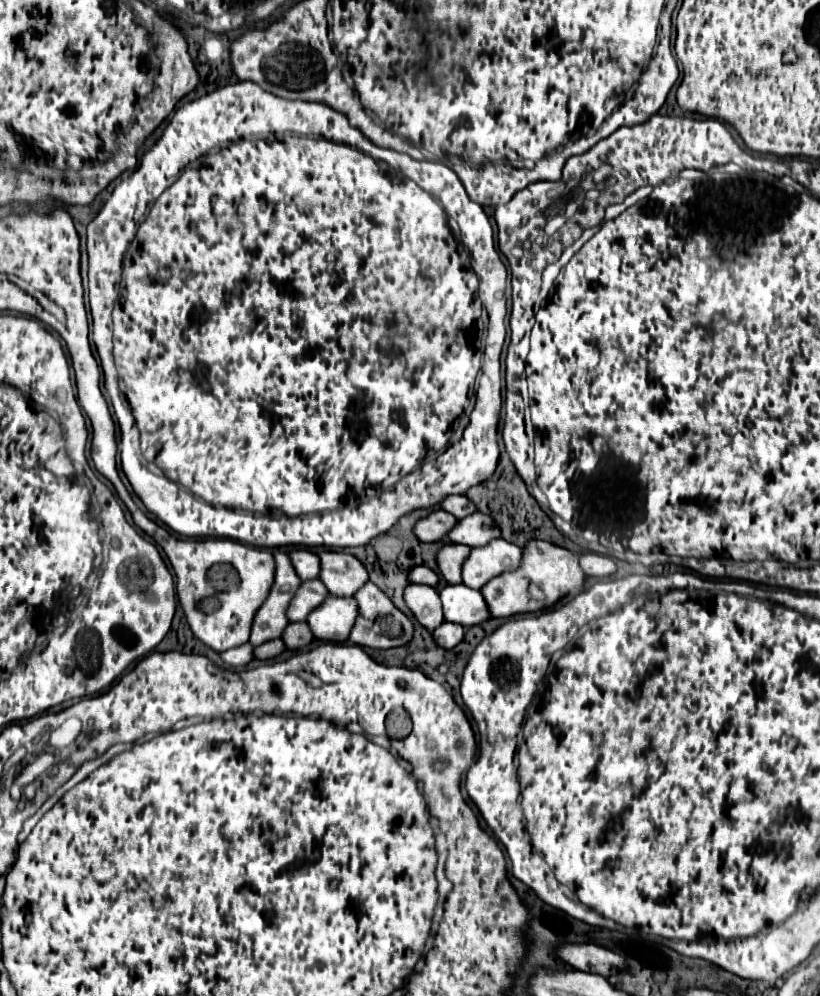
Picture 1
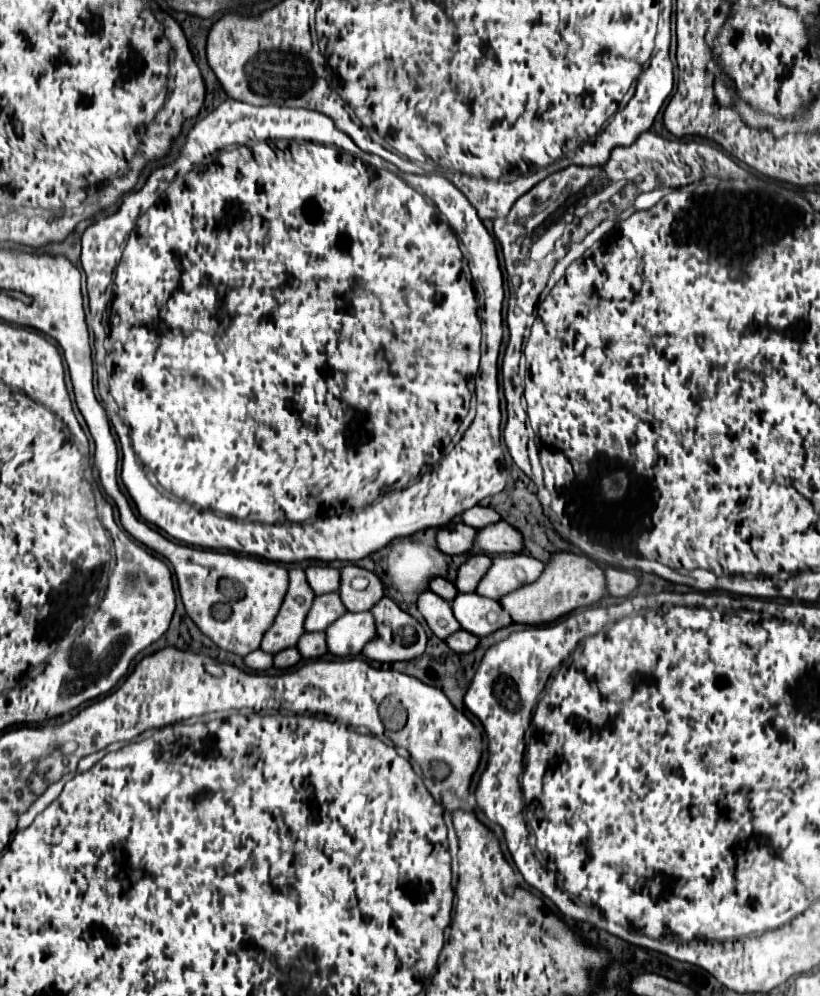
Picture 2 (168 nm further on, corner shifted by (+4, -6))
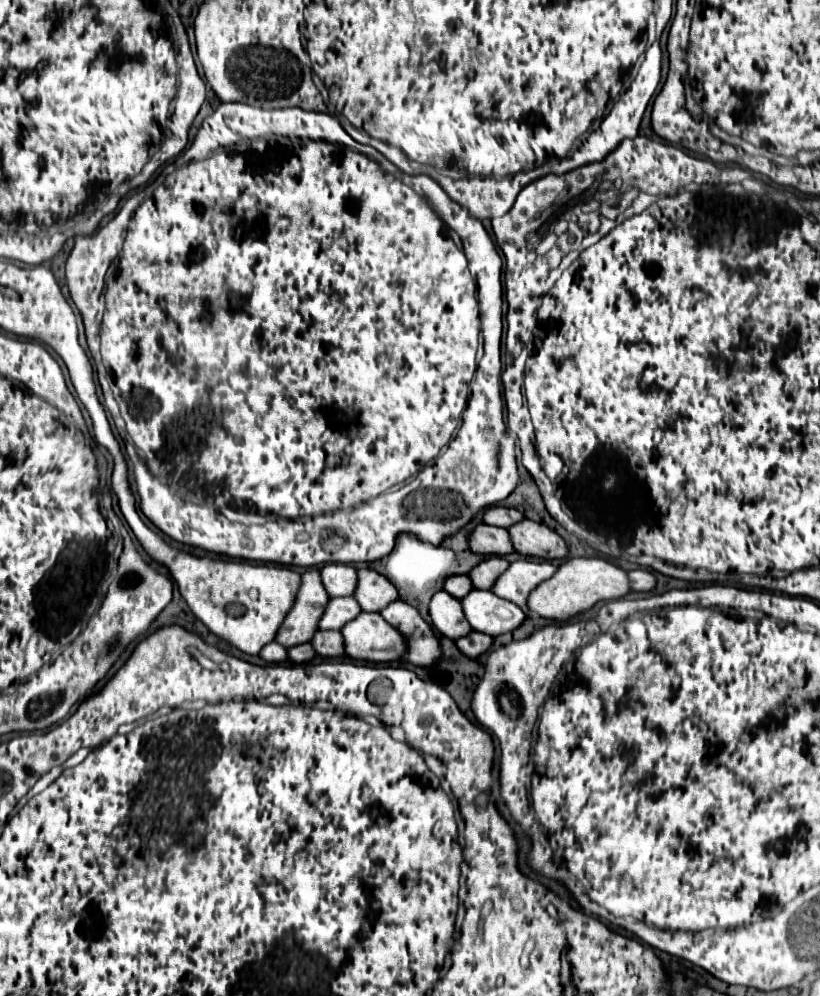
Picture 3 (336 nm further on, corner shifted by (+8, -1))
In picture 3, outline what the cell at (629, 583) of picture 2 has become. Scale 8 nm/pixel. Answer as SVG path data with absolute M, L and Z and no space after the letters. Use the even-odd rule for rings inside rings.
M646 569L628 571L628 579L630 579L630 589L632 591L650 591L656 585L656 577Z

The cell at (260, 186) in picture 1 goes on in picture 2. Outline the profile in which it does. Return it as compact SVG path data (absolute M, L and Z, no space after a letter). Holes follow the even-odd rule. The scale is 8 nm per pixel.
M226 100L220 108L194 124L174 162L152 168L146 184L134 194L126 194L116 214L100 218L84 230L80 264L88 284L92 330L96 336L96 364L98 372L100 364L104 366L104 372L108 372L109 391L120 406L122 422L130 428L132 448L140 460L142 472L130 474L124 460L122 482L146 522L188 546L232 550L286 564L304 560L338 560L354 564L384 548L394 538L450 524L468 508L474 508L484 498L504 490L508 472L502 463L504 454L498 398L504 288L496 242L476 216L474 206L454 188L454 184L439 175L438 172L430 172L430 176L402 174L382 158L362 152L352 138L338 130L334 122L320 112L304 108L252 106L238 100ZM270 144L274 144L274 148ZM434 196L438 196L438 202ZM428 198L432 198L432 202L428 202ZM456 236L466 248L464 254ZM464 256L468 260L464 260ZM476 290L484 294L484 356L480 356L482 320ZM106 350L112 350L108 357ZM474 392L478 398L474 422L460 442L444 454L444 448L458 432L461 418L469 411ZM438 396L442 396L442 406L438 404ZM440 408L446 412L442 418L438 414ZM148 476L154 476L160 488L152 488ZM310 518L312 524L304 524Z

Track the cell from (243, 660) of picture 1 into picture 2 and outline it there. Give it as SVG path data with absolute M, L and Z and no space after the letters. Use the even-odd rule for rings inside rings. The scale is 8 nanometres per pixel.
M256 650L252 654L248 654L244 658L244 662L252 668L252 670L268 670L272 666L272 654L264 652L264 650Z

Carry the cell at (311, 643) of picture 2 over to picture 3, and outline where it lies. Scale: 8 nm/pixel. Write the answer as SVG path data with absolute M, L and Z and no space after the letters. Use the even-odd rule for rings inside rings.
M316 631L312 637L312 647L322 657L338 657L344 655L344 645L340 639L340 631Z

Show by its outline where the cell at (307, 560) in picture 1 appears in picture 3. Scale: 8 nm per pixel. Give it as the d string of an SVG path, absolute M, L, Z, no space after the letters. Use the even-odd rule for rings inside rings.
M328 563L320 569L322 585L330 597L352 595L356 587L356 569L344 563Z

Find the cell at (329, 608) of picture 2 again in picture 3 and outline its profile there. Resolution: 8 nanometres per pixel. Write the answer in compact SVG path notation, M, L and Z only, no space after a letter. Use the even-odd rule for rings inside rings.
M354 597L330 599L318 621L318 627L320 629L340 629L344 627L344 623L352 621L358 613L360 613L360 605L356 603Z

